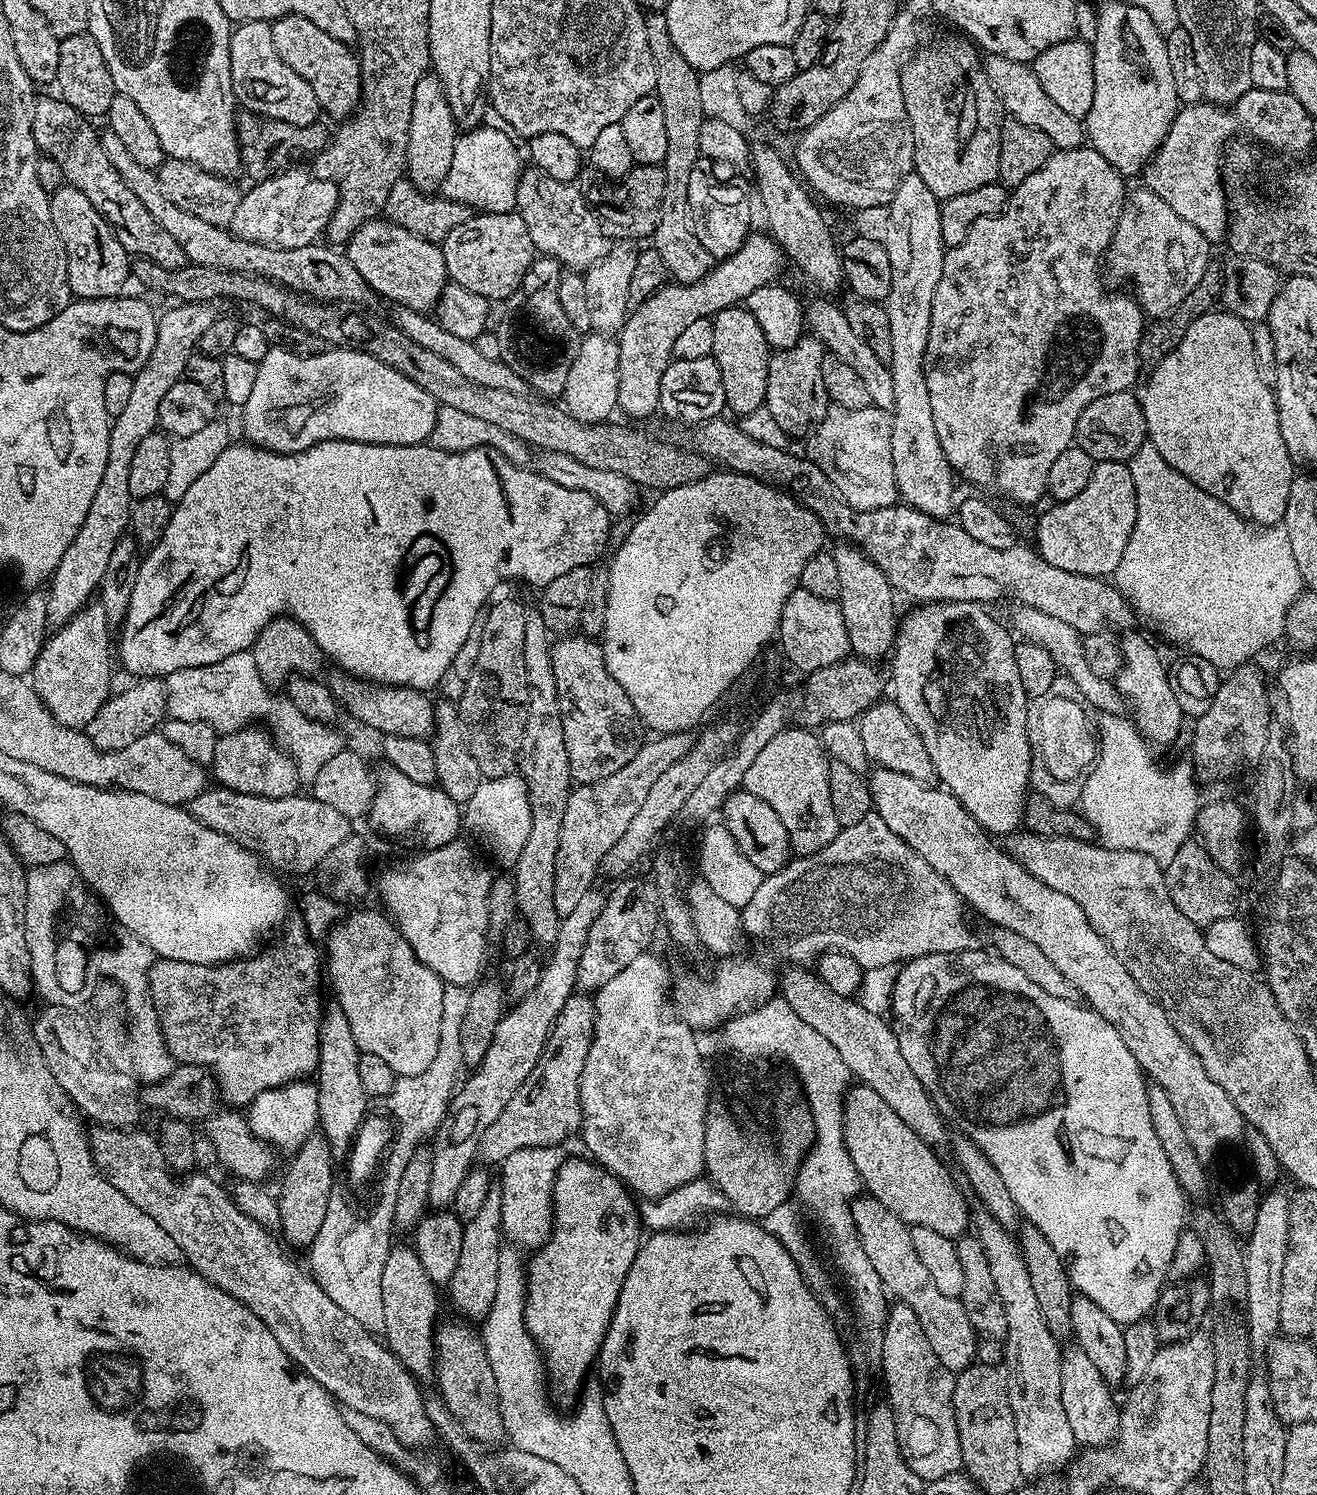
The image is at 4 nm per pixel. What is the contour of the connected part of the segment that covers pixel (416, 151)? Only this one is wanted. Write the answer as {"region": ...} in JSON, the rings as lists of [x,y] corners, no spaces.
{"region":[[[426,74],[418,78],[418,86],[414,86],[414,110],[410,110],[410,142],[406,150],[407,179],[414,182],[424,192],[435,193],[440,183],[446,178],[446,170],[450,170],[450,162],[454,159],[454,146],[458,135],[458,125],[450,110],[450,102],[446,102],[446,92],[439,76]]]}

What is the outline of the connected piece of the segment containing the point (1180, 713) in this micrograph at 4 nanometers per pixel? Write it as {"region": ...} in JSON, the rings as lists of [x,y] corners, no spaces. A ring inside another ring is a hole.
{"region":[[[1128,636],[1119,641],[1119,646],[1124,664],[1115,676],[1114,683],[1130,712],[1132,708],[1131,715],[1140,729],[1140,735],[1153,745],[1174,743],[1184,728],[1186,717],[1182,706],[1178,706],[1178,698],[1174,698],[1169,665],[1164,665],[1159,650],[1144,636]]]}

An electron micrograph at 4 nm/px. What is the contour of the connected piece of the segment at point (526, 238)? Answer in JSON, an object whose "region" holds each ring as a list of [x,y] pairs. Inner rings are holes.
{"region":[[[516,210],[473,215],[472,219],[467,220],[462,226],[454,226],[454,230],[446,234],[442,247],[449,281],[490,302],[496,302],[496,300],[503,302],[510,294],[514,294],[514,290],[518,290],[526,270],[532,265],[534,259],[530,230],[526,230],[526,222],[522,222],[519,211]]]}

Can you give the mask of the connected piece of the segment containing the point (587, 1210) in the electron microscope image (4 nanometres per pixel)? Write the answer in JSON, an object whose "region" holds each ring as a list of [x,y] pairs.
{"region":[[[588,1158],[583,1159],[584,1160],[565,1159],[560,1169],[556,1172],[556,1180],[553,1182],[552,1192],[553,1225],[551,1235],[539,1248],[531,1253],[532,1261],[530,1259],[527,1261],[526,1291],[524,1294],[524,1321],[526,1322],[526,1330],[534,1338],[534,1342],[540,1348],[540,1355],[544,1358],[547,1383],[555,1393],[558,1391],[564,1396],[574,1395],[573,1397],[583,1389],[586,1381],[589,1379],[588,1371],[590,1371],[591,1368],[593,1371],[594,1365],[597,1363],[600,1347],[606,1338],[606,1330],[610,1326],[612,1315],[616,1309],[618,1294],[622,1294],[622,1282],[626,1282],[626,1274],[630,1274],[630,1266],[634,1266],[634,1258],[638,1254],[642,1243],[642,1235],[640,1236],[640,1232],[642,1233],[640,1209],[637,1201],[632,1201],[634,1196],[628,1185],[622,1183],[613,1172],[607,1172],[600,1164]]]}

